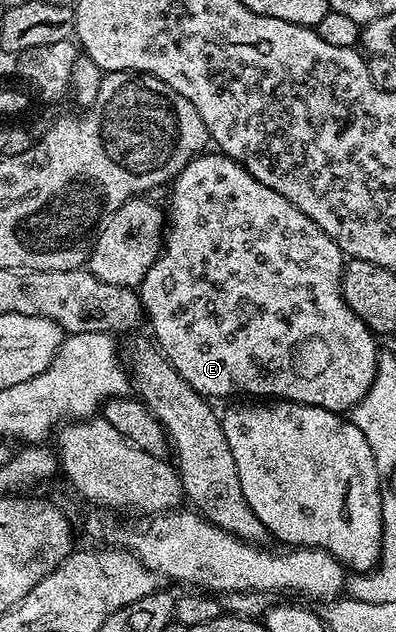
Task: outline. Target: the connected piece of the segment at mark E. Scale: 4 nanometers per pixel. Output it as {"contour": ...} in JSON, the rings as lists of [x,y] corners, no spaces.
{"contour":[[[204,152],[194,158],[170,183],[171,214],[169,210],[169,229],[165,234],[165,249],[154,264],[145,272],[142,282],[137,287],[139,299],[143,302],[146,321],[151,321],[151,330],[155,333],[154,341],[158,349],[166,354],[173,368],[189,383],[198,394],[208,399],[227,398],[230,394],[256,394],[259,400],[282,400],[309,404],[317,408],[325,408],[334,414],[350,412],[369,392],[373,384],[373,376],[377,372],[377,360],[380,347],[375,346],[376,335],[363,323],[361,316],[349,308],[343,295],[343,271],[345,255],[335,241],[305,212],[301,212],[281,192],[273,192],[261,180],[257,180],[240,162],[235,162],[222,152]]]}

